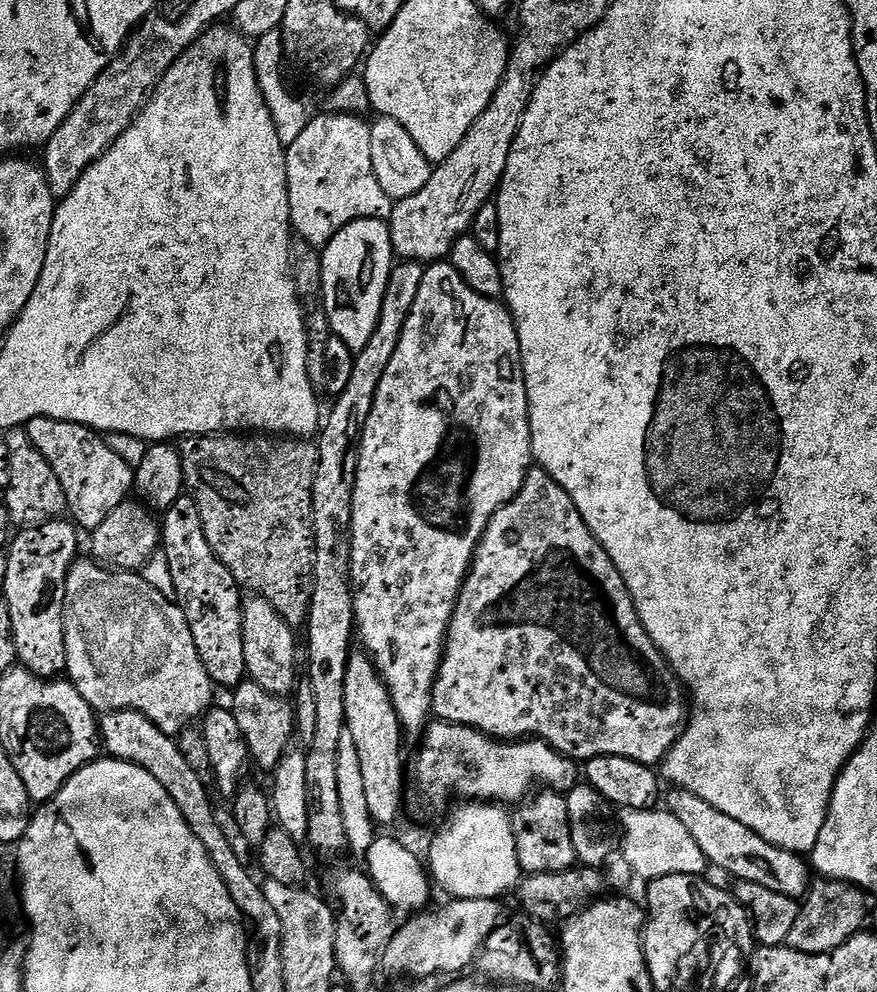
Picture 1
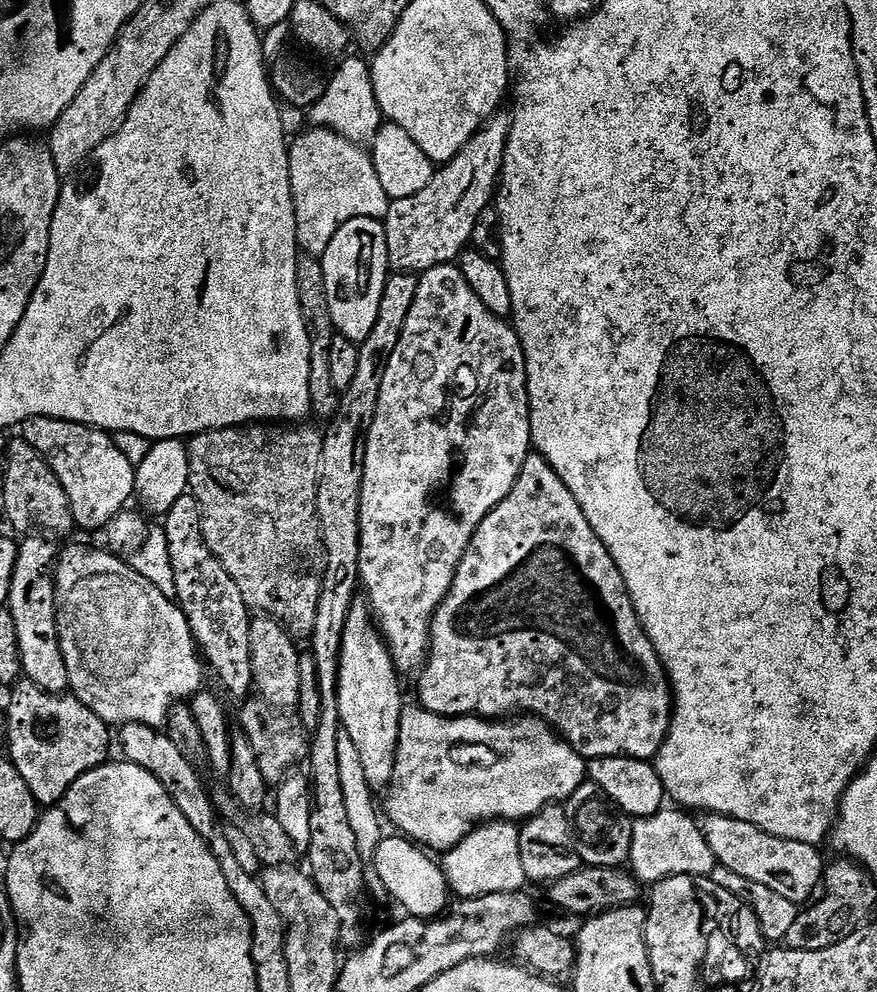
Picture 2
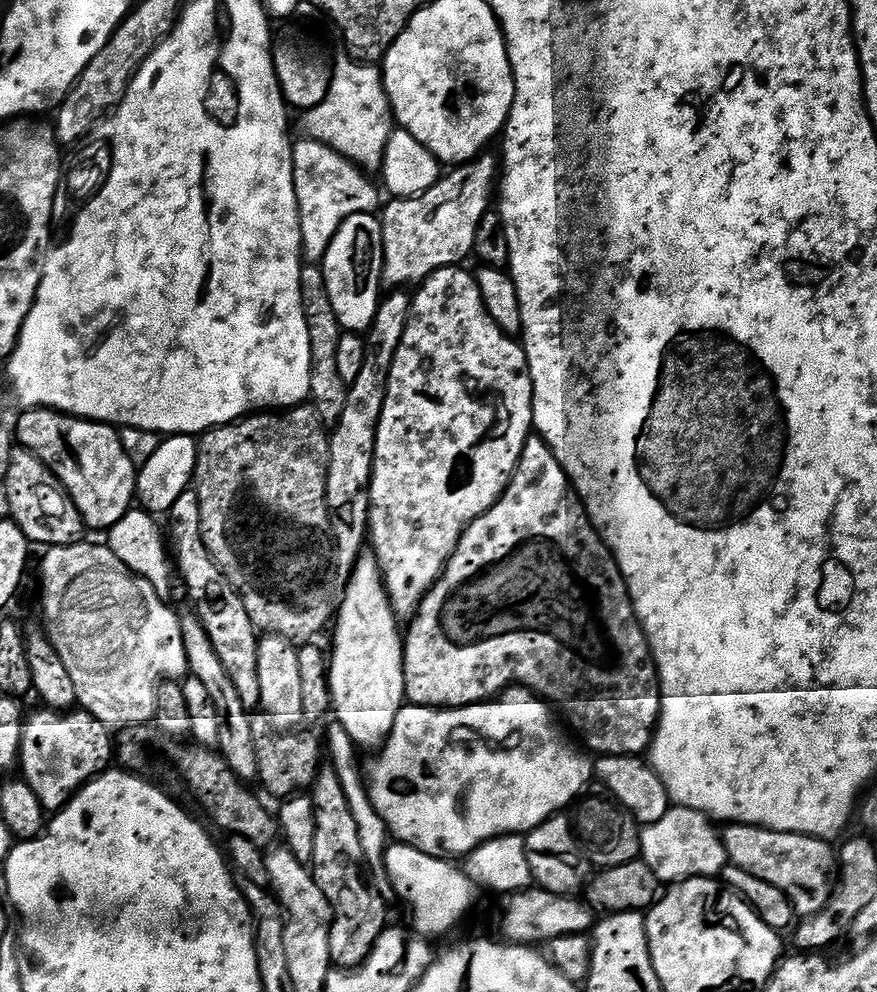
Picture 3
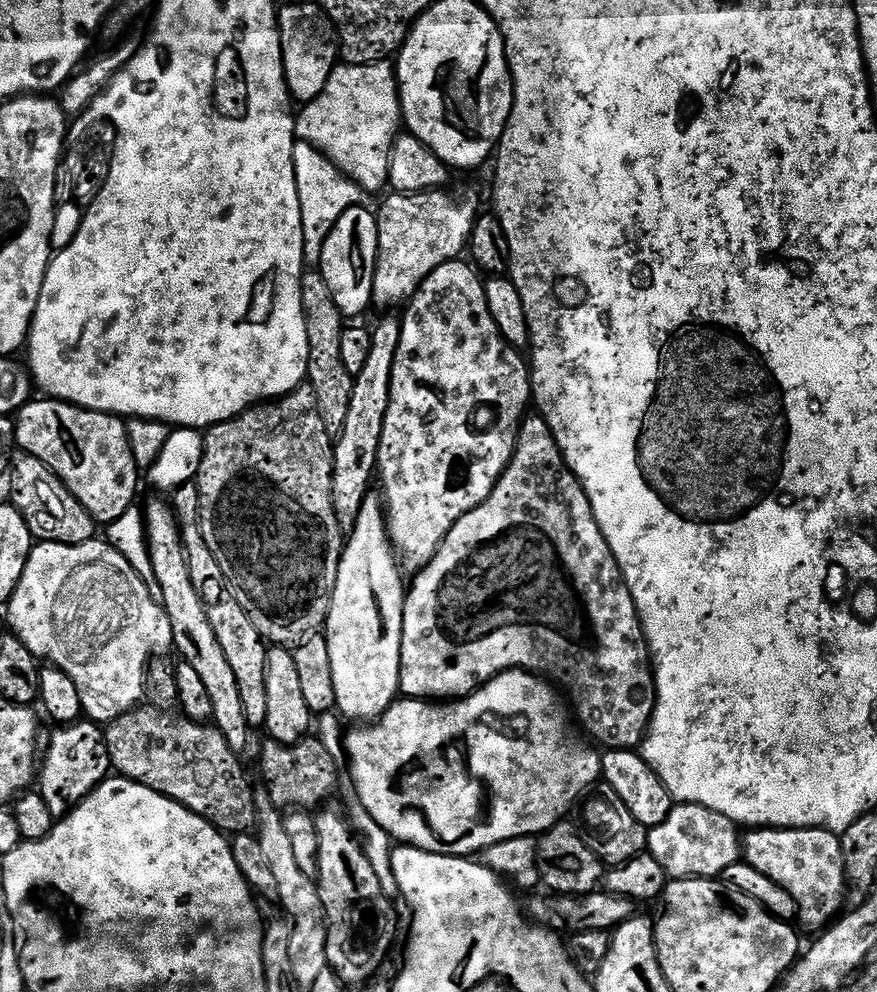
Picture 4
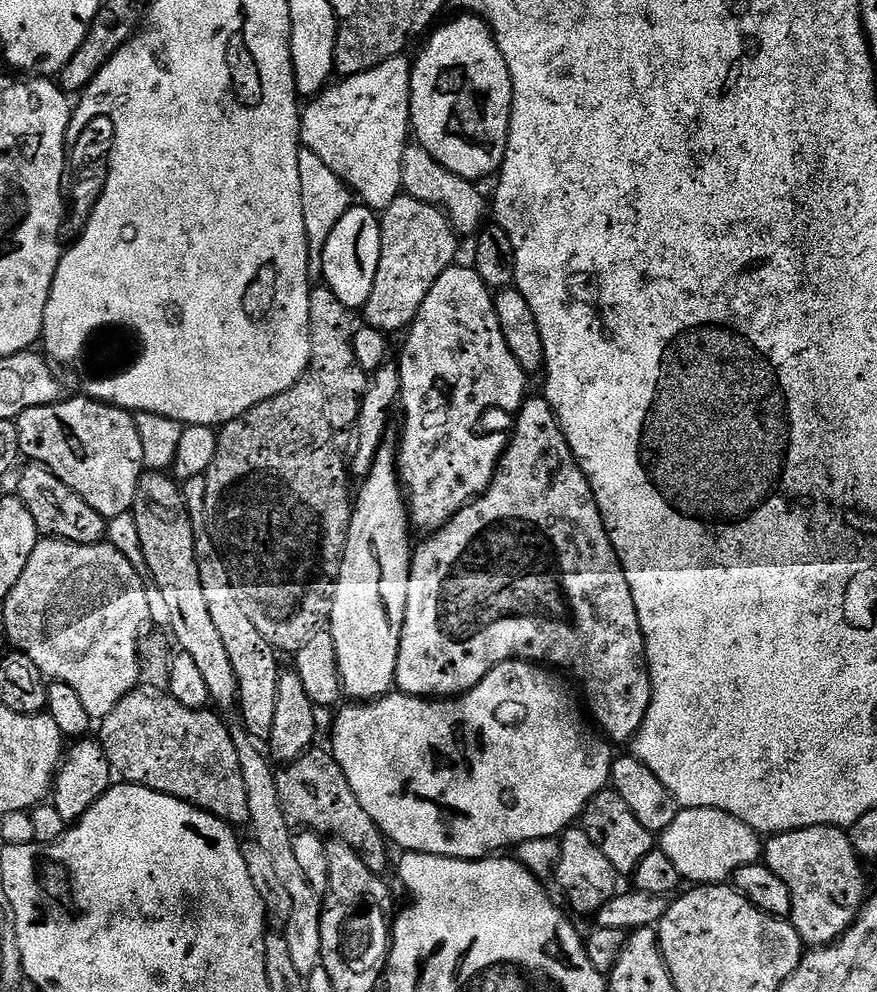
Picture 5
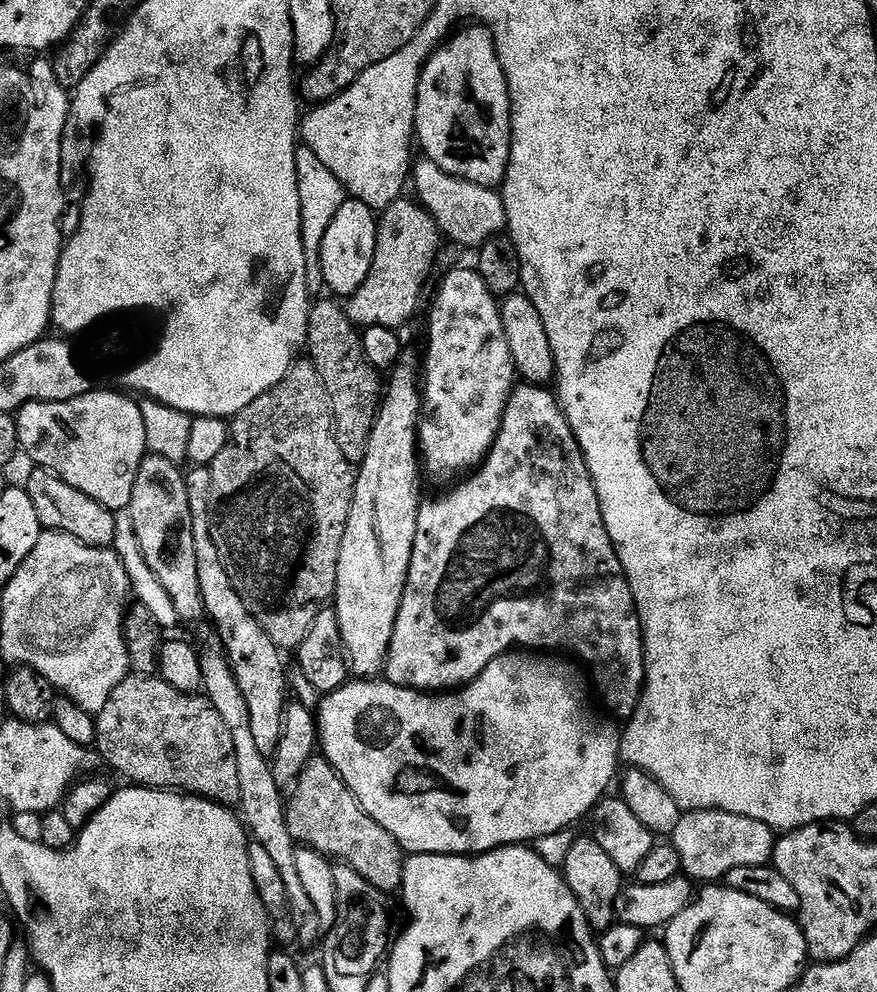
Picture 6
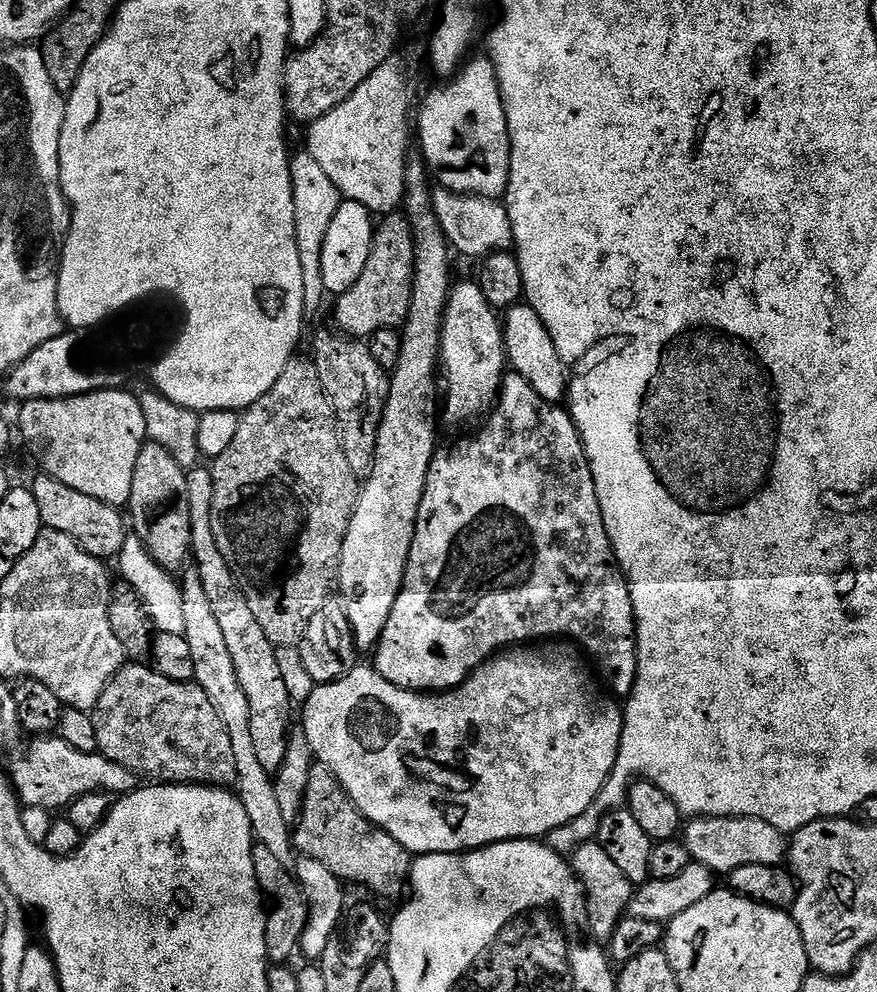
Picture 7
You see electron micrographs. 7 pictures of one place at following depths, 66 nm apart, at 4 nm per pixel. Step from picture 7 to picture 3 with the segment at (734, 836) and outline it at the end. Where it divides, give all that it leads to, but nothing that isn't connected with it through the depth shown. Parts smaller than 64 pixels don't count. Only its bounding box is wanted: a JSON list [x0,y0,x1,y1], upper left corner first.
[640,807,729,882]

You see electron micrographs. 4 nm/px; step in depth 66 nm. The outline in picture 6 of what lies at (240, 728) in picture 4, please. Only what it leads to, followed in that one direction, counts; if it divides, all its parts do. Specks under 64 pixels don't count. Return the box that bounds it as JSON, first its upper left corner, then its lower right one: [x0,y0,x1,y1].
[126,456,206,621]

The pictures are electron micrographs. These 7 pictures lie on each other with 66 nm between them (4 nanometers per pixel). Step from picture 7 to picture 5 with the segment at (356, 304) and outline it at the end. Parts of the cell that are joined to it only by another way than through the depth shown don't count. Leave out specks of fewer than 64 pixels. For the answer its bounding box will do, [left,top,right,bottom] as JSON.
[362,194,456,334]

